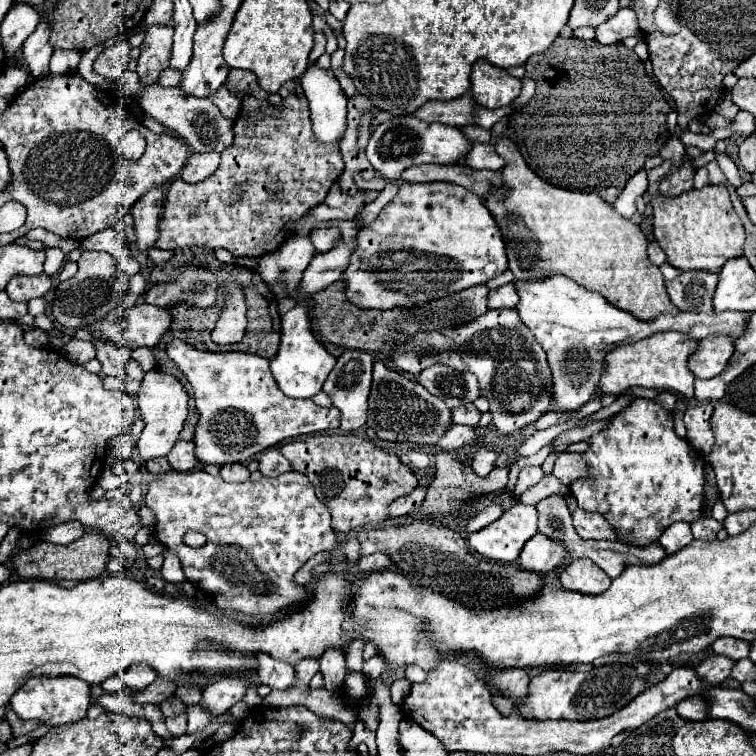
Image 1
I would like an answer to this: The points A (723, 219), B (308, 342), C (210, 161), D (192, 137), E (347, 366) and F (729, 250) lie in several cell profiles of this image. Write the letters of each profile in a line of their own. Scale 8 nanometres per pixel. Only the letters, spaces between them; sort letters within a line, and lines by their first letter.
A F
B
C
D
E

